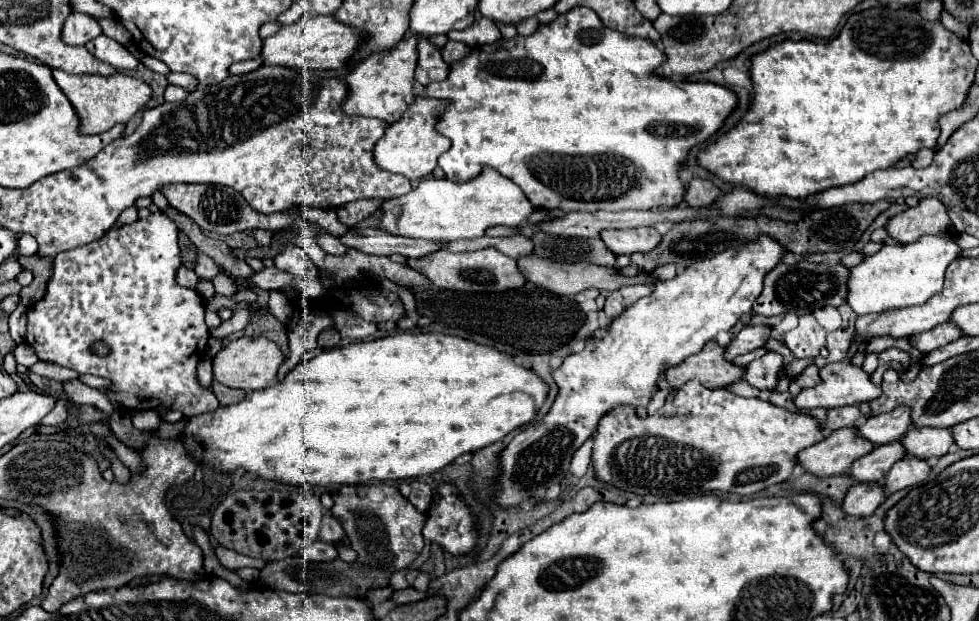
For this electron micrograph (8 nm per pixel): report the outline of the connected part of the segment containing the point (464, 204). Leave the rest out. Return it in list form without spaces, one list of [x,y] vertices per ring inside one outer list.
[[[483,168],[475,180],[467,180],[463,184],[455,184],[447,178],[425,178],[407,196],[383,202],[381,210],[381,230],[411,238],[445,242],[457,238],[479,238],[487,228],[497,224],[519,226],[529,218],[533,206],[517,184],[495,172],[495,168]]]

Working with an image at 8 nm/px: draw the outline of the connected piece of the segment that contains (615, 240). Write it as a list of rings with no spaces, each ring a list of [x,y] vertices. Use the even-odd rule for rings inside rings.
[[[629,228],[629,230],[603,230],[601,240],[615,254],[633,254],[633,252],[649,252],[653,250],[661,234],[655,228]]]

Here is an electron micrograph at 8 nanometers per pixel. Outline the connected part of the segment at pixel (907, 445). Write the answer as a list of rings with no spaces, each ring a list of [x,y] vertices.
[[[909,428],[907,434],[901,436],[901,446],[907,456],[915,456],[919,460],[939,458],[953,446],[953,436],[949,430],[941,428]]]

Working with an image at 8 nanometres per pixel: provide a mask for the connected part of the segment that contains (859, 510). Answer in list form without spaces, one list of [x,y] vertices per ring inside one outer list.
[[[877,482],[855,484],[847,490],[847,496],[841,504],[841,510],[847,516],[863,518],[863,516],[871,516],[883,500],[885,500],[885,492],[883,492],[881,484],[877,484]]]

